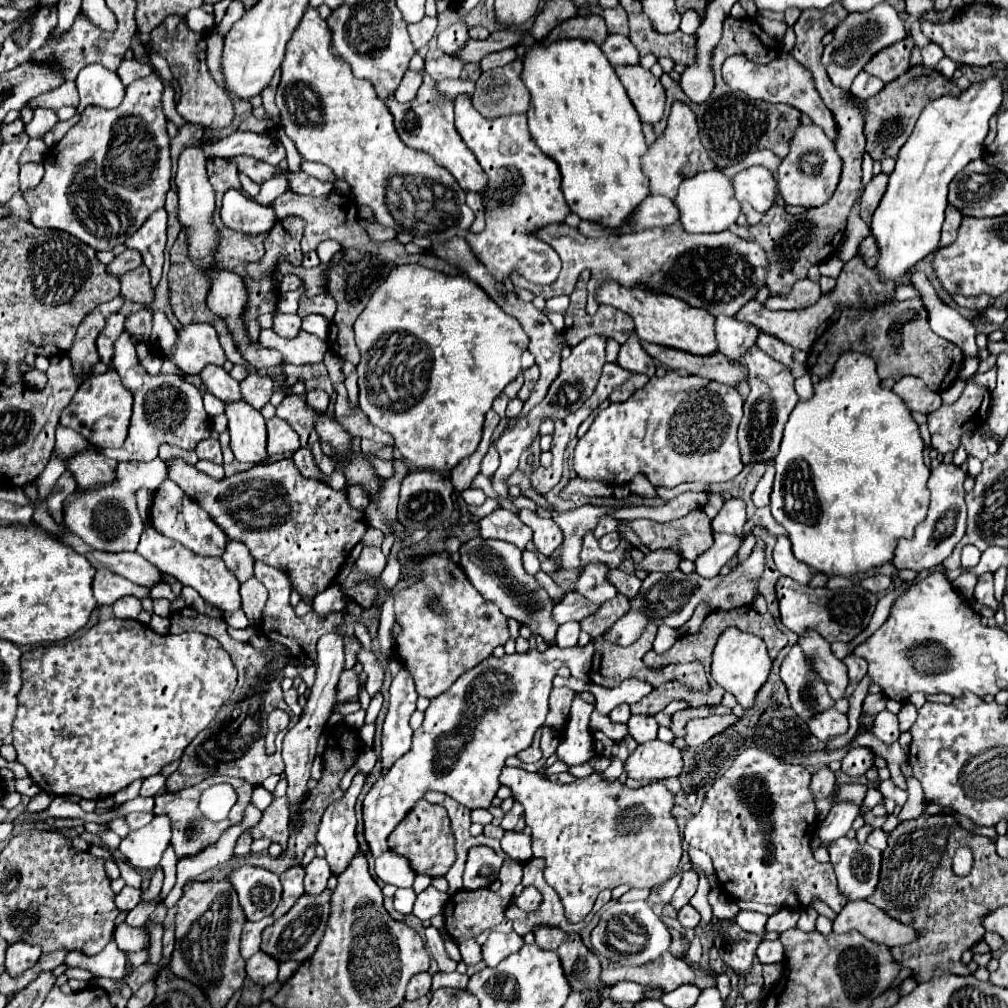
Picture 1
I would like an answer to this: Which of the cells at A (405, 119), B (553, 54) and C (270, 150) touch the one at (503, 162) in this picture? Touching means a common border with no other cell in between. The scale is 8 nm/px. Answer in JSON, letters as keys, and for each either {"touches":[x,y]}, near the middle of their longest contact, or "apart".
{"A":{"touches":[472,153]},"B":{"touches":[550,158]},"C":"apart"}

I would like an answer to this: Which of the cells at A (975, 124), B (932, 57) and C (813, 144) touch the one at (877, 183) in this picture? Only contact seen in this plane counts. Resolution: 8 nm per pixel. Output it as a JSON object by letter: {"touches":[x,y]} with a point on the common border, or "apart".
{"A":{"touches":[879,202]},"B":"apart","C":"apart"}

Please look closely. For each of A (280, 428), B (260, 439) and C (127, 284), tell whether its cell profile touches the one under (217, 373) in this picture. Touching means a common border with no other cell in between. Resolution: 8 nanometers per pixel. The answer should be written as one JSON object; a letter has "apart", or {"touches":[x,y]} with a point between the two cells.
{"A":"apart","B":{"touches":[233,401]},"C":"apart"}

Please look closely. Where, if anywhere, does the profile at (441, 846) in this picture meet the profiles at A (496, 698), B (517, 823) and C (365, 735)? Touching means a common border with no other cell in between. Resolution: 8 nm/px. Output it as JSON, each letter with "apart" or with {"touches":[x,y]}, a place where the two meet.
{"A":{"touches":[400,822]},"B":"apart","C":"apart"}

